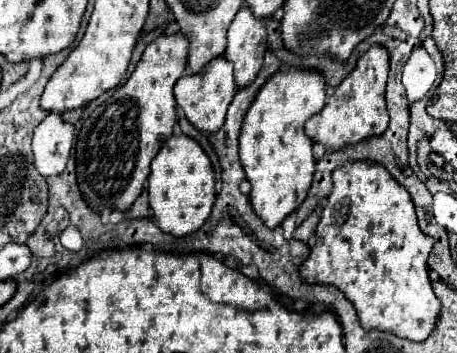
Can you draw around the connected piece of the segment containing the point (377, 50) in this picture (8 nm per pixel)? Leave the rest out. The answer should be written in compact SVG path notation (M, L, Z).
M371 45L359 59L355 69L335 87L325 107L307 119L305 131L313 141L321 141L325 149L359 143L371 135L381 135L387 129L389 115L385 109L385 83L389 75L389 51L383 45Z

